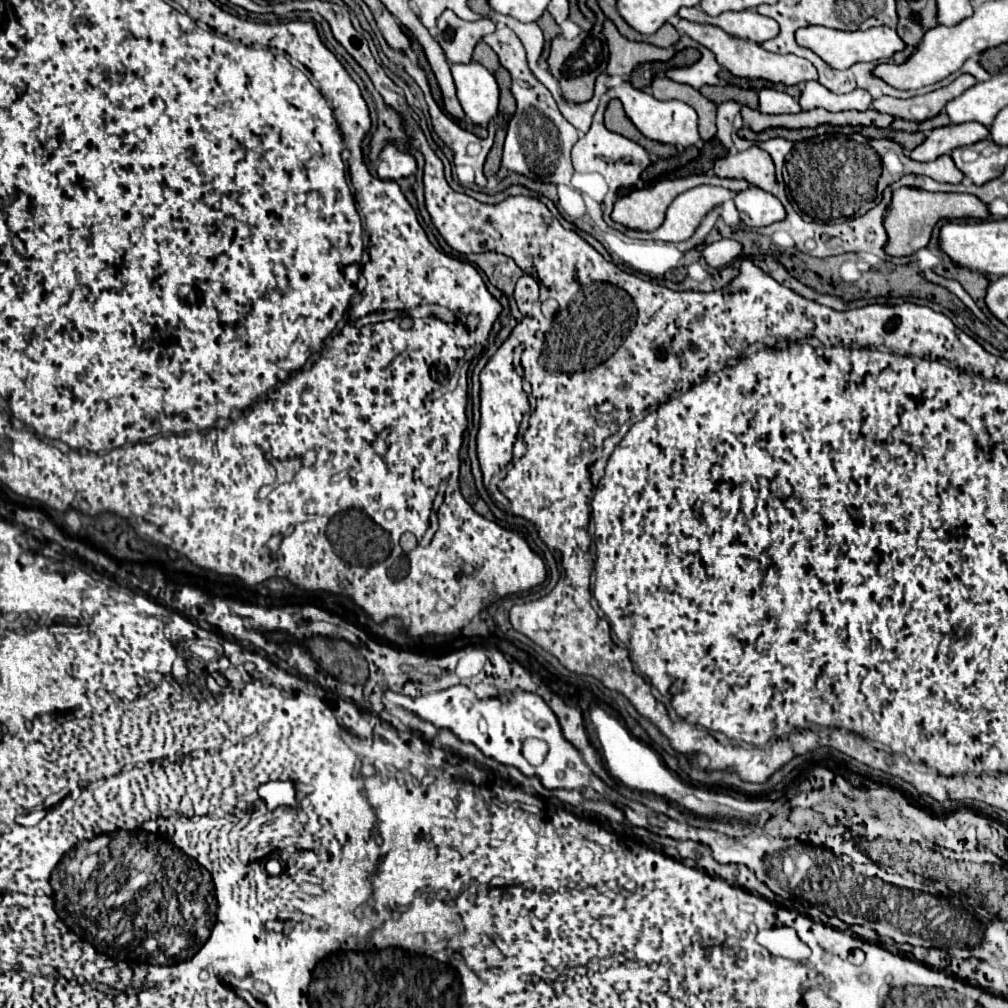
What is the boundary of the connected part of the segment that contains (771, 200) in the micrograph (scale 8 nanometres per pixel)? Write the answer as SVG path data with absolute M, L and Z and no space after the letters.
M750 186L744 192L738 192L734 196L734 202L740 212L740 220L750 228L770 226L786 218L786 212L780 200L756 186Z

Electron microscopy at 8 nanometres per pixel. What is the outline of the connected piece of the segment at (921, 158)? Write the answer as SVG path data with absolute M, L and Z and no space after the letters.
M978 122L966 124L950 124L942 128L934 128L926 140L910 152L910 158L916 162L930 162L942 154L950 154L954 148L976 144L978 140L988 138L988 128Z

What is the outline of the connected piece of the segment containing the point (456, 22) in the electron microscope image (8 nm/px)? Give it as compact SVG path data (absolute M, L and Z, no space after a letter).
M444 10L438 18L438 44L444 48L448 62L468 64L474 46L490 32L494 32L494 22L482 18L478 22L460 20L452 10Z

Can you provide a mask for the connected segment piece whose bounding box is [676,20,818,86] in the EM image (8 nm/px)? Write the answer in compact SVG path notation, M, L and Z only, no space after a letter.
M678 20L676 30L678 30L680 34L690 36L690 38L696 40L698 44L706 46L706 48L716 56L716 62L718 62L722 68L726 68L730 74L738 76L738 78L768 80L768 82L772 82L772 84L786 84L786 86L796 86L796 84L806 82L806 80L818 80L816 68L814 68L808 60L798 58L798 56L794 56L794 54L772 54L772 52L766 52L760 44L732 38L732 36L728 36L726 32L722 32L718 26L696 24L696 22L690 22L690 20Z

